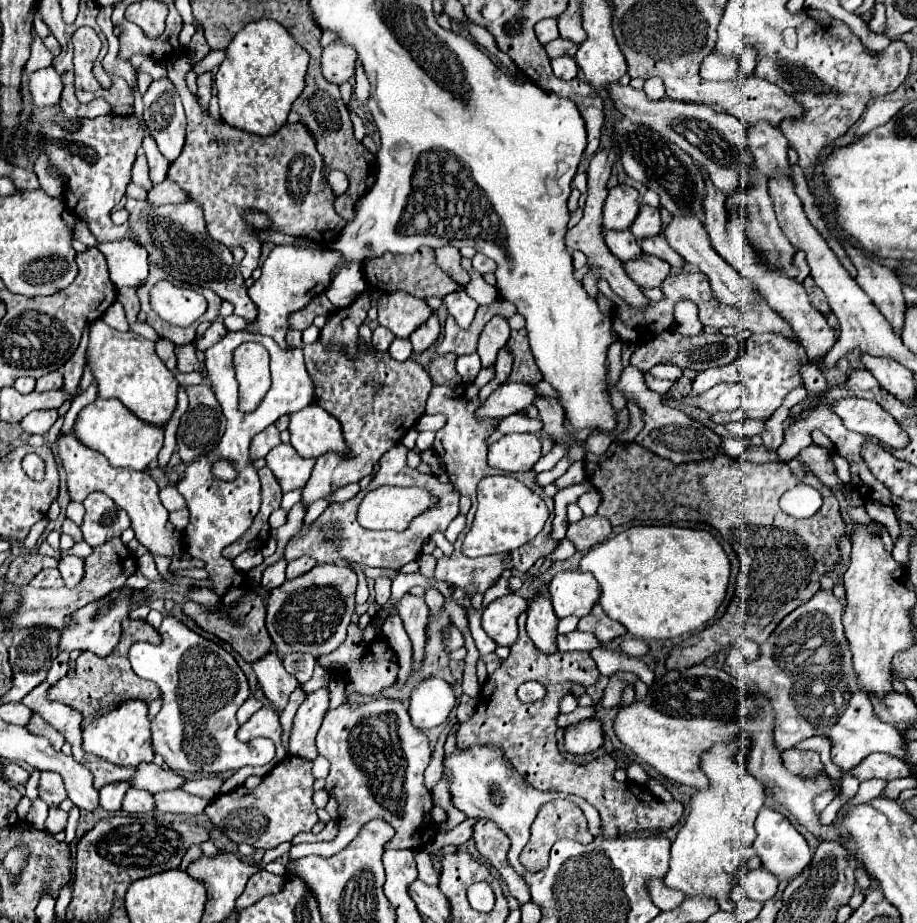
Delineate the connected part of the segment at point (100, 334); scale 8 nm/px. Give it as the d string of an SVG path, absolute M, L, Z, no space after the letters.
M96 320L90 328L88 364L98 382L100 398L118 398L140 420L166 426L176 410L178 380L154 352L154 342L134 332L118 332L104 320Z

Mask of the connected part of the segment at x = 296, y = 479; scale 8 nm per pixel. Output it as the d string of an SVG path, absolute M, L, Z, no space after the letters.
M280 444L266 456L266 466L278 478L282 492L302 488L310 478L314 462L316 458L300 458L300 454L292 450L292 444Z

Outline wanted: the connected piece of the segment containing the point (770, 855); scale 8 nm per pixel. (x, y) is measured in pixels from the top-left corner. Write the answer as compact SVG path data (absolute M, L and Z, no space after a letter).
M762 808L756 822L754 822L754 828L756 828L756 840L754 840L754 848L762 860L762 866L764 870L784 878L786 882L796 878L806 866L808 862L812 860L812 854L810 854L810 848L808 848L808 842L802 838L802 834L788 822L788 818L784 818L780 812L772 810L772 808Z

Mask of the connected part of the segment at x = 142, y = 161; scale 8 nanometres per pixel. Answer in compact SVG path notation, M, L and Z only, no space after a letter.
M142 150L138 152L138 158L136 158L134 168L132 168L132 182L144 186L146 190L152 188L152 180L150 180L150 174L148 174L148 162L146 162L146 156L144 156Z

